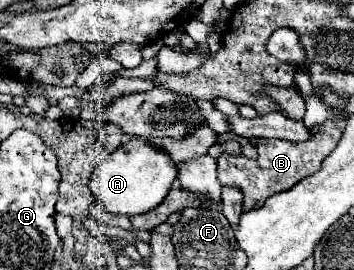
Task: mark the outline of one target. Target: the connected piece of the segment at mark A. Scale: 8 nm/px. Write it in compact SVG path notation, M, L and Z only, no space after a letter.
M133 137L93 171L89 187L93 197L107 213L133 217L157 207L169 193L175 179L177 179L175 163L161 149L149 147L143 139Z

